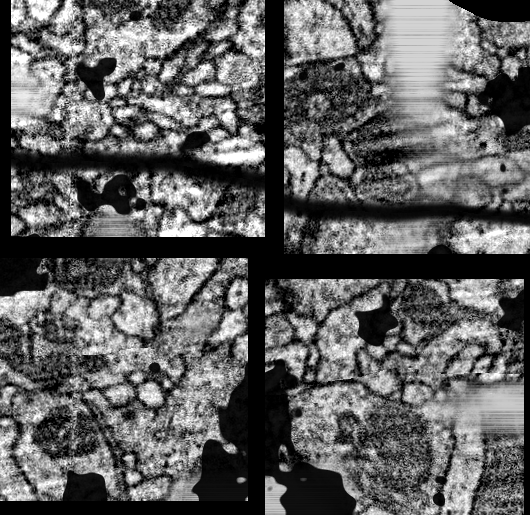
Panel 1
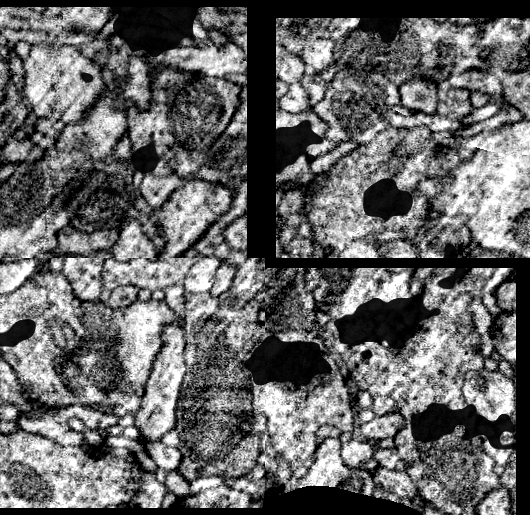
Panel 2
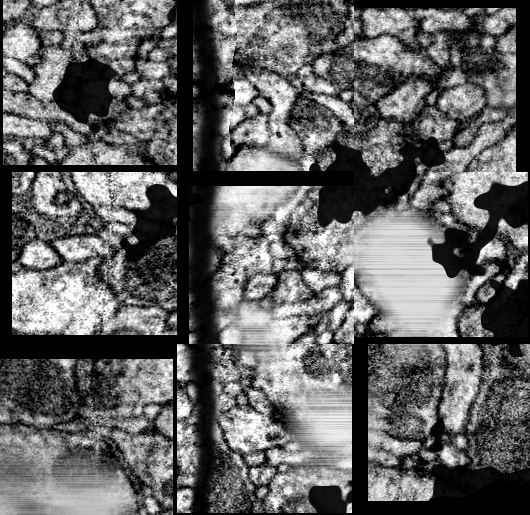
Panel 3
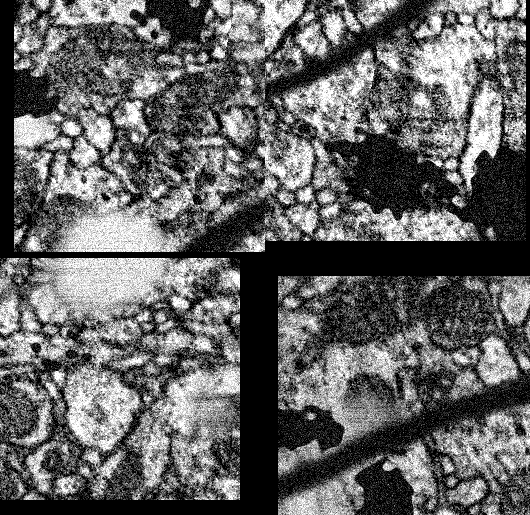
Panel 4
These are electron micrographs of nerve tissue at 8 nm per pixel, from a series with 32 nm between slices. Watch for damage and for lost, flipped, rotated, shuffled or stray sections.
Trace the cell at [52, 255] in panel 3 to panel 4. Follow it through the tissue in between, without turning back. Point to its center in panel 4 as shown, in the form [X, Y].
[323, 281]

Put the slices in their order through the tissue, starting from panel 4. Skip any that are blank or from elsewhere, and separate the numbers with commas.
4, 2, 1, 3

